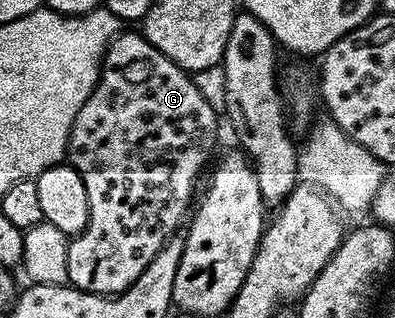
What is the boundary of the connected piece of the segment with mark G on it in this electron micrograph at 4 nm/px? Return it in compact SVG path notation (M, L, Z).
M120 32L119 36L111 42L107 53L103 57L103 70L99 72L99 82L95 90L85 99L81 111L77 111L77 119L71 128L71 134L67 140L66 160L70 166L80 173L81 180L85 185L85 193L88 195L88 223L82 231L72 236L67 242L68 255L68 282L82 293L98 293L101 297L109 297L123 293L144 273L144 268L153 263L157 251L167 241L170 241L175 229L188 216L187 204L195 193L195 180L199 177L199 168L207 161L211 153L211 144L215 141L215 109L207 102L205 94L199 90L199 85L194 76L182 69L173 59L161 55L157 47L153 47L143 38L142 32Z

